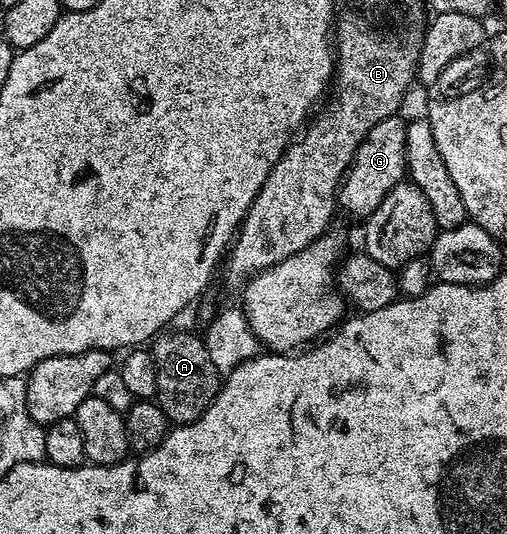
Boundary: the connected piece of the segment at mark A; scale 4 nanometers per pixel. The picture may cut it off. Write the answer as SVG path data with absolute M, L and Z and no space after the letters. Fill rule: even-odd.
M170 331L154 337L149 348L157 366L154 399L172 425L192 424L193 421L200 420L207 407L214 402L221 387L221 374L213 366L213 358L209 358L209 350L202 335Z

